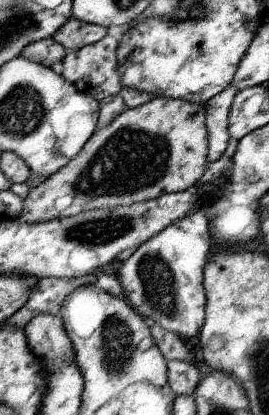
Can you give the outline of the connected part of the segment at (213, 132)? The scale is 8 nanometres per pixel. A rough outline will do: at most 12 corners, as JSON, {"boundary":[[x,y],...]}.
{"boundary":[[236,89],[206,101],[208,163],[228,147]]}

